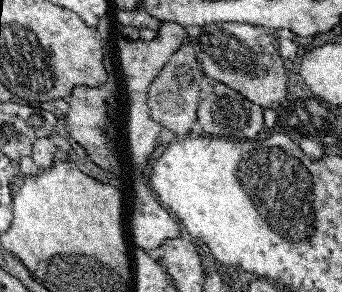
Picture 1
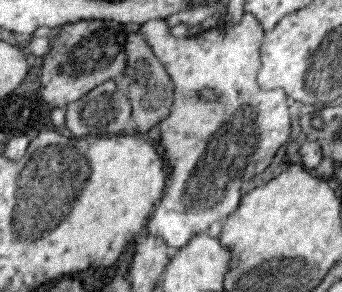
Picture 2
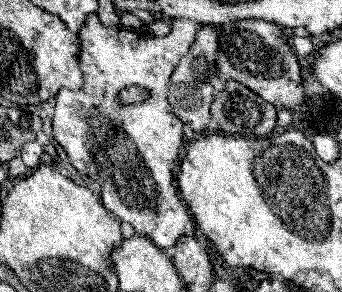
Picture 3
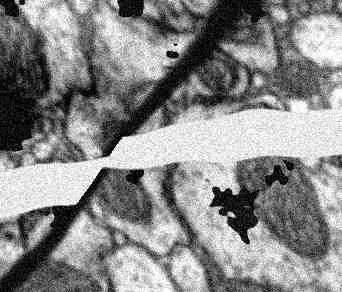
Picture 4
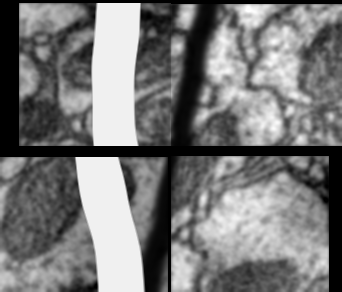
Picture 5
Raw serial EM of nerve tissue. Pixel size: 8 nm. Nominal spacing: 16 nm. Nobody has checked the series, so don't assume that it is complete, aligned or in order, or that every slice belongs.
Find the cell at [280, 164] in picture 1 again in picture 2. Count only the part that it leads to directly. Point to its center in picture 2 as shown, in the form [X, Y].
[70, 205]

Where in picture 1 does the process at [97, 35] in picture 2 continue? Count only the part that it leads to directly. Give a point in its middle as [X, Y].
[241, 56]

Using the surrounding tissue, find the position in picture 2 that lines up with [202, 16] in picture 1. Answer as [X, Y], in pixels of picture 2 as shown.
[123, 14]

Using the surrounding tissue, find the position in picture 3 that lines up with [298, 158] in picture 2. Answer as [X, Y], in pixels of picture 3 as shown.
[43, 158]

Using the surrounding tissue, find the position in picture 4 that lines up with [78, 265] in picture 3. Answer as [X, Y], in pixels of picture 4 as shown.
[63, 268]

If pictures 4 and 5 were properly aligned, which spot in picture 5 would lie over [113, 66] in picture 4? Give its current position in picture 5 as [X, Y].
[224, 67]

